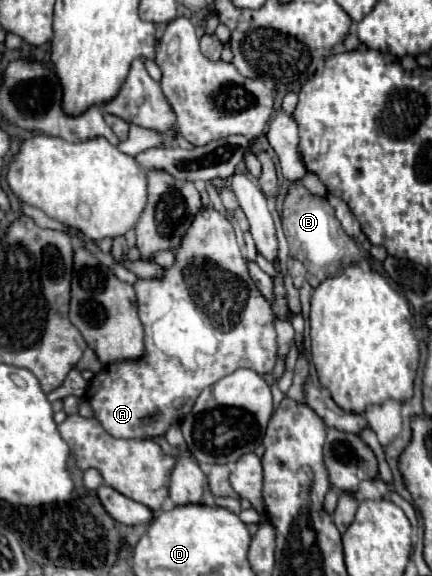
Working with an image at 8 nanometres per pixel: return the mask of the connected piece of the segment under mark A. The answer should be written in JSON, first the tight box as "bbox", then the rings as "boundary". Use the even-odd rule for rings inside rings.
{"bbox":[85,208,277,438],"boundary":[[[201,208],[201,212],[197,212],[193,224],[189,226],[189,232],[185,232],[185,240],[181,240],[181,244],[177,248],[173,248],[173,254],[175,254],[175,264],[165,268],[161,276],[157,278],[137,278],[137,282],[133,284],[135,288],[135,294],[137,294],[137,308],[139,308],[139,320],[145,328],[145,352],[141,358],[137,360],[121,360],[121,362],[113,362],[107,366],[107,370],[101,370],[93,376],[93,380],[89,382],[89,388],[87,388],[87,394],[85,398],[89,400],[91,408],[93,408],[93,414],[95,418],[101,422],[101,426],[115,438],[157,438],[157,436],[163,436],[167,432],[167,428],[173,424],[173,422],[181,422],[193,408],[195,404],[195,398],[199,396],[199,392],[211,384],[215,384],[217,380],[229,376],[231,372],[239,370],[239,368],[249,368],[249,370],[255,370],[259,374],[265,374],[265,372],[271,372],[273,366],[275,366],[275,360],[277,360],[277,332],[275,332],[275,324],[273,324],[273,310],[271,306],[265,302],[265,298],[261,296],[261,292],[257,290],[257,286],[253,284],[251,276],[249,276],[249,270],[247,270],[247,262],[235,242],[235,232],[233,232],[233,226],[231,226],[231,220],[217,212],[215,208]]]}

